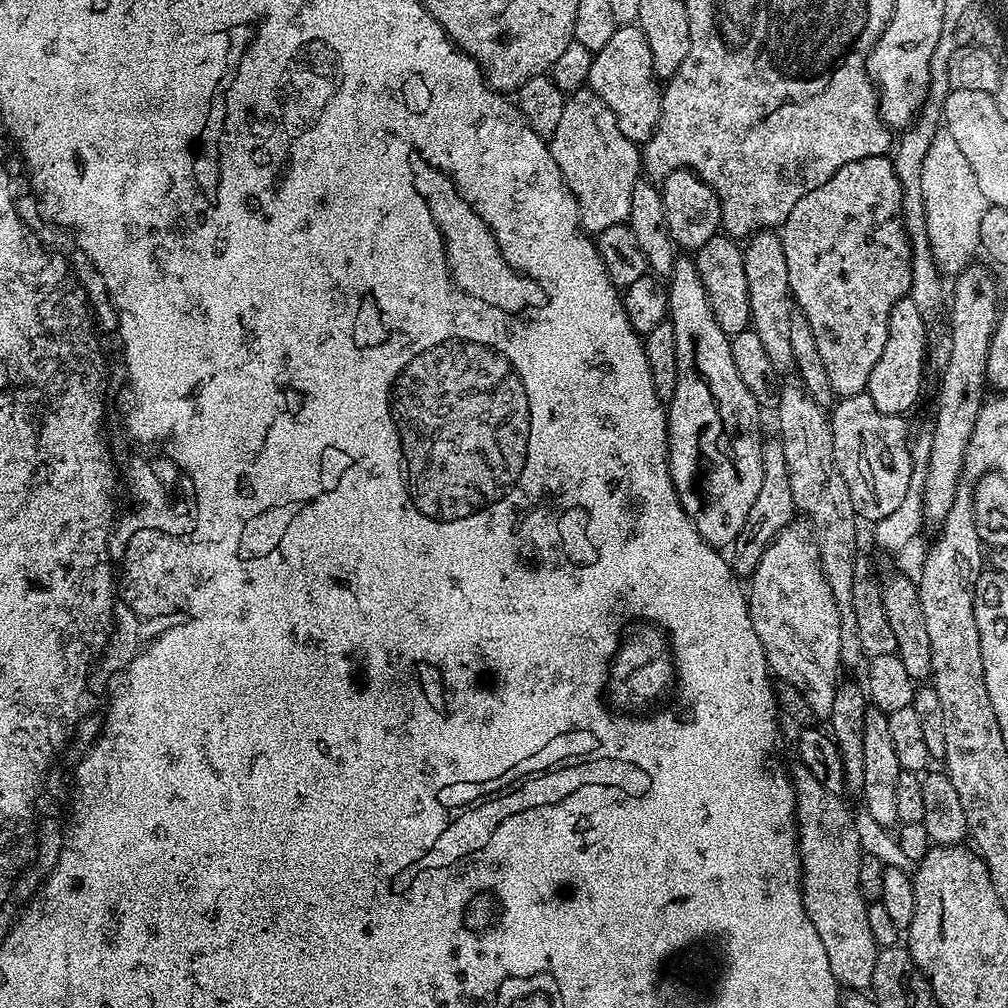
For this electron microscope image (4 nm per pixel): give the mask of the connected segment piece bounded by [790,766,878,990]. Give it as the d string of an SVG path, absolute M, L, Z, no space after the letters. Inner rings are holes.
M803 766L793 767L790 772L792 785L796 791L796 818L798 821L798 839L800 841L800 871L802 873L802 891L804 909L814 922L814 930L818 930L818 938L822 938L822 946L826 946L826 958L830 958L832 973L837 981L848 990L868 990L872 987L874 964L877 946L874 936L870 934L870 921L867 917L869 902L864 900L859 888L859 866L862 848L860 848L860 832L856 829L856 820L848 813L840 796L830 794L814 774L810 774Z

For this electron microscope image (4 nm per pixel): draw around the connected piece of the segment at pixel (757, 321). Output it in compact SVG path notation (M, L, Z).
M772 230L753 232L747 237L743 249L746 286L750 294L751 331L758 334L777 373L791 373L794 365L790 354L790 314L794 311L794 301L790 290L790 274L786 270L786 250L780 236Z

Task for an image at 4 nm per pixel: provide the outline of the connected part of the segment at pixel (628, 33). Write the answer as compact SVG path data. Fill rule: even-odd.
M639 26L617 27L614 38L610 38L610 42L606 42L606 46L602 46L602 50L598 50L593 55L587 87L596 92L598 98L602 98L602 102L606 102L606 106L610 106L610 110L618 122L618 130L622 130L622 134L626 138L633 140L637 146L643 145L651 138L652 131L656 128L660 117L661 89L652 75L650 46Z

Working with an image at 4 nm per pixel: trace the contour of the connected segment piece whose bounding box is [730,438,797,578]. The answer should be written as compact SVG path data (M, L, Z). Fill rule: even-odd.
M765 439L760 449L762 454L762 487L758 490L758 498L754 498L754 506L750 506L750 518L736 538L730 563L737 576L751 577L758 566L762 554L784 528L793 523L797 515L794 494L790 494L790 470L786 470L786 454L782 452L779 439Z

